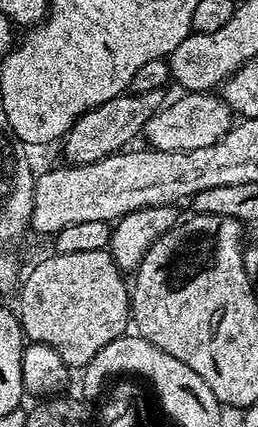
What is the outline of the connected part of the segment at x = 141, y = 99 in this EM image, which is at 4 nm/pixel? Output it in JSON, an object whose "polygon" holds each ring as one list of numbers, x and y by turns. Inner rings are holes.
{"polygon":[[164,89,146,91,145,93,127,92,123,97,110,99,110,103,102,103,90,111,83,113,70,127,70,131,62,138,64,153,73,165,89,165,111,153,119,153,131,146,135,137,143,134,148,120,160,112,166,104]]}

